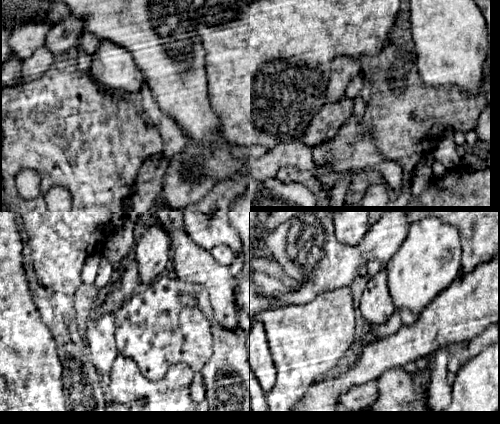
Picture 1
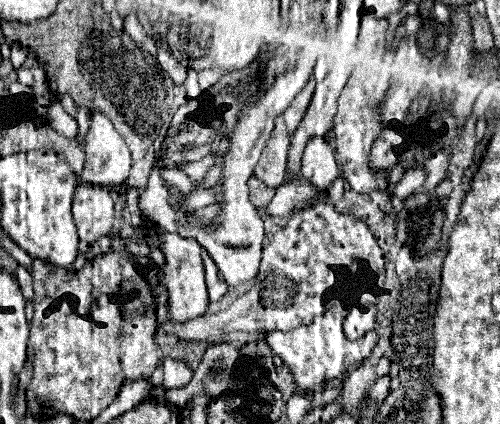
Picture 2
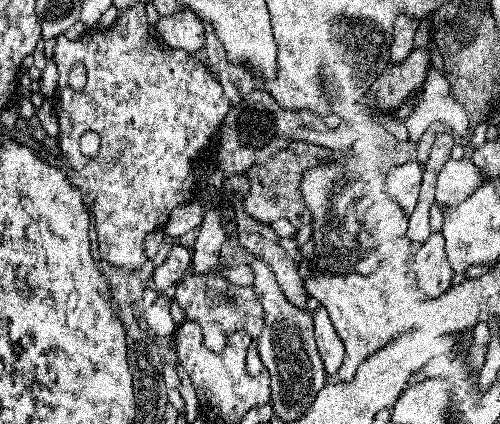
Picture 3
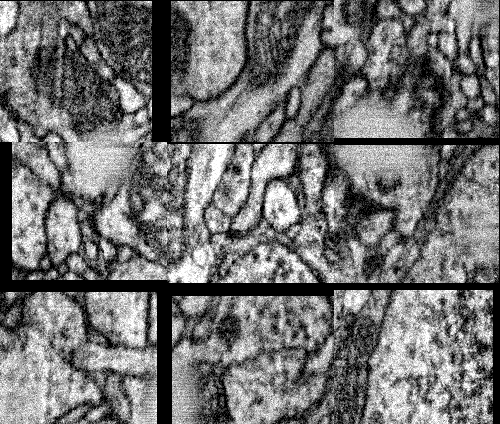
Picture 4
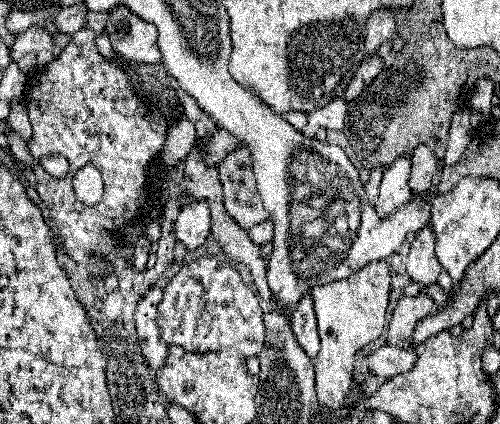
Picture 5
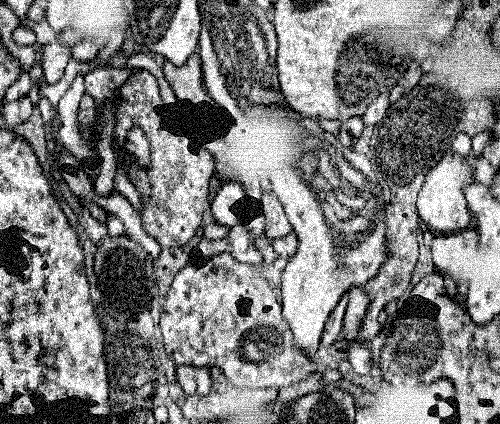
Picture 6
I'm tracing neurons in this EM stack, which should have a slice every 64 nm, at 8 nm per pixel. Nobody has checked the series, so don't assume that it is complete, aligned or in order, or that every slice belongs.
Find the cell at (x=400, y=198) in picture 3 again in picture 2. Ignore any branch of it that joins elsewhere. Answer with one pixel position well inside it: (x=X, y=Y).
(x=107, y=162)

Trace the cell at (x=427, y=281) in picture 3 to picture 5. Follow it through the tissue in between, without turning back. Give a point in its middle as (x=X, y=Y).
(x=423, y=267)

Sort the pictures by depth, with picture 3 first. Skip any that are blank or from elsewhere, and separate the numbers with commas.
3, 1, 5, 4, 2, 6

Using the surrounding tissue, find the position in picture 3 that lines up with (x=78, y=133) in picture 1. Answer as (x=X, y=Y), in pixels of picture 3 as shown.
(x=141, y=92)

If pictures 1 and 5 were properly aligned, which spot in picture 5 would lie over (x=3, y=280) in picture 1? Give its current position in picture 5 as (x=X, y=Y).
(x=42, y=274)

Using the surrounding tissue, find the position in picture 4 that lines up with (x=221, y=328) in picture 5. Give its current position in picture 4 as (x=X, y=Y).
(x=261, y=328)

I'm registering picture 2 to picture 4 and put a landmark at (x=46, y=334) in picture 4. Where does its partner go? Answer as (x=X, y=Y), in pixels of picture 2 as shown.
(x=107, y=310)

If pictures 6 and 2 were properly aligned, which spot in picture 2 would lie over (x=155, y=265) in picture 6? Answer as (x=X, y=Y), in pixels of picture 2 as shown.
(x=389, y=212)

